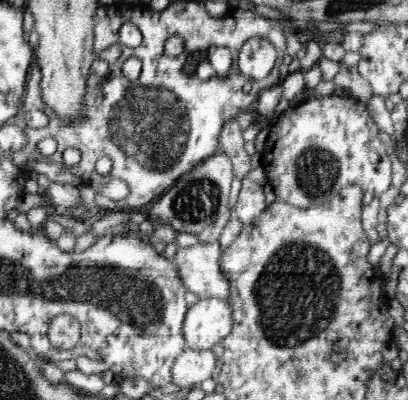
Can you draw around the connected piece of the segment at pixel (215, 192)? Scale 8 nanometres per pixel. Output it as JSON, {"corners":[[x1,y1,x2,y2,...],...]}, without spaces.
{"corners":[[222,151,205,159,201,165,197,165,188,174,182,175,168,187,163,194,159,196,156,203,153,202,149,215,167,219,171,223,173,230,177,233,187,232,196,235,203,231,206,227,210,227,211,223,215,223,216,219,229,207,229,193,231,193,231,185,233,185,233,167,231,159]]}

